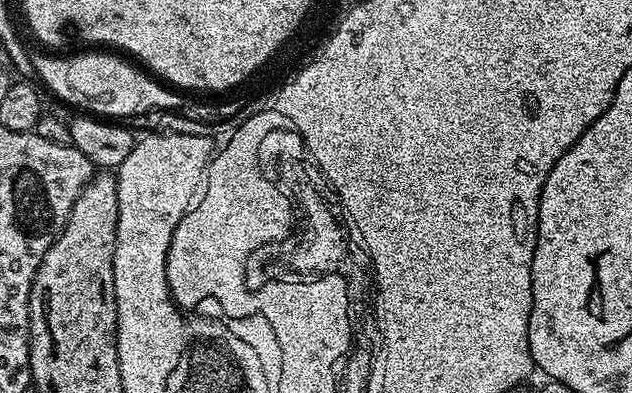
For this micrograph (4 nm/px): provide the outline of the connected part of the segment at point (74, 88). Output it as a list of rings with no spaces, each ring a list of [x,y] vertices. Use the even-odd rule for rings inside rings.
[[[36,50],[30,52],[35,77],[42,80],[45,86],[58,98],[74,106],[78,106],[84,112],[102,117],[117,118],[116,116],[136,116],[150,109],[172,109],[180,107],[184,100],[181,93],[175,89],[166,87],[159,79],[153,78],[147,71],[136,66],[136,69],[128,62],[112,55],[112,52],[84,52],[72,56],[56,56],[54,54],[40,54]]]

